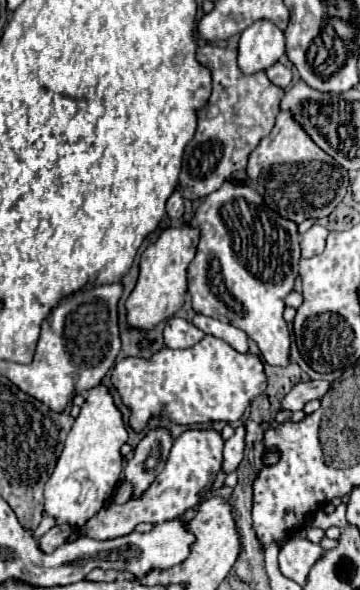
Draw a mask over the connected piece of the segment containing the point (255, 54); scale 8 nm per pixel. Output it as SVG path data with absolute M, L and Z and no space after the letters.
M258 20L240 34L238 66L244 74L254 74L270 68L282 54L284 34L272 22Z

